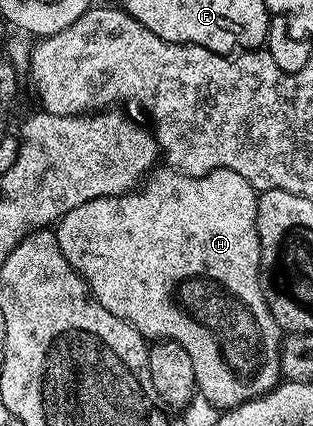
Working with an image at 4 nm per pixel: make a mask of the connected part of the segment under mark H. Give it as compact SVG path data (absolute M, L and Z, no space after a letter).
M223 167L210 175L201 175L199 179L181 173L169 174L162 175L159 179L151 178L145 184L146 191L139 190L137 193L125 195L103 195L101 199L93 199L72 209L56 224L58 244L64 257L72 265L72 269L76 269L82 274L82 280L90 286L90 294L96 301L100 301L100 305L104 305L104 309L108 309L108 313L131 323L147 340L178 342L188 351L189 356L192 357L195 380L198 382L201 398L207 399L213 407L219 409L239 407L248 401L267 395L278 386L283 378L282 341L284 332L268 309L268 301L262 288L260 274L262 258L260 257L260 237L256 229L259 192L255 191L253 185L248 181L244 181L244 177L240 177L240 173L232 173Z

